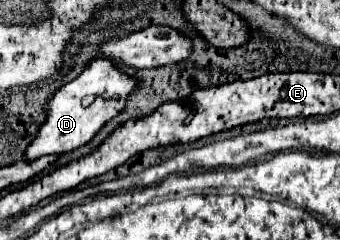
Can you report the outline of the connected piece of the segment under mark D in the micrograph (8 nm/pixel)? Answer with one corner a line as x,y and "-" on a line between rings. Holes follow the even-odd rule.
108,59
88,61
88,65
82,69
82,73
76,79
62,85
50,97
46,107
46,121
44,125
40,125
40,133
36,133
36,141
32,141
32,145
24,151
24,159
34,161
44,155
60,155
88,143
108,119
112,119
116,113
124,109
126,95
132,93
132,87
134,87
134,79
120,73
-
88,95
94,95
94,101
92,105
84,107
82,99

